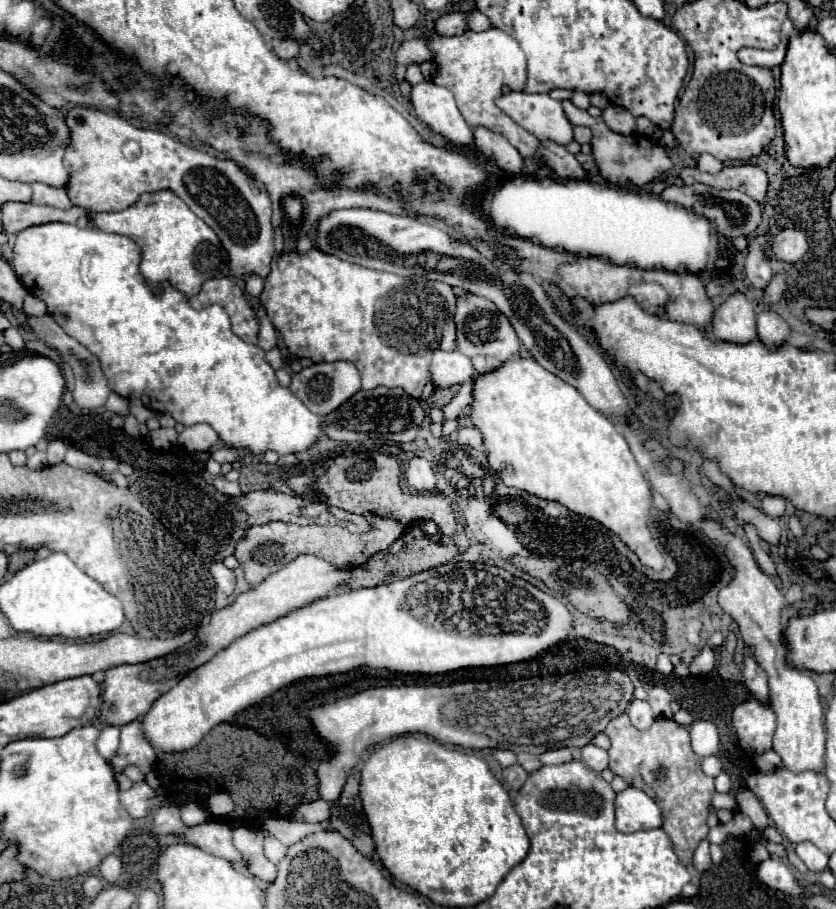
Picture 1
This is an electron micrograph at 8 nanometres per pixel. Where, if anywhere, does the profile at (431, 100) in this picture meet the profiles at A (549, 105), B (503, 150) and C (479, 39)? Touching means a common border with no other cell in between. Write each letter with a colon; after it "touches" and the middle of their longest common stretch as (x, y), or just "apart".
A: apart
B: touches (473, 136)
C: touches (455, 101)

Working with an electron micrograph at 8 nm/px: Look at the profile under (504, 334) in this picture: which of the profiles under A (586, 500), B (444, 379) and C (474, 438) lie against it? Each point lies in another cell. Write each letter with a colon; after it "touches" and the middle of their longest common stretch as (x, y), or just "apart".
A: touches (508, 359)
B: touches (464, 353)
C: apart

